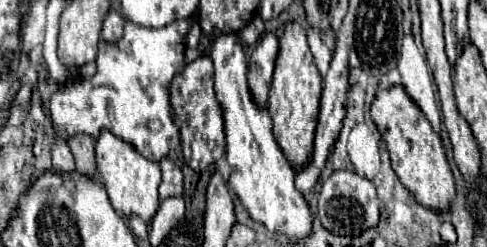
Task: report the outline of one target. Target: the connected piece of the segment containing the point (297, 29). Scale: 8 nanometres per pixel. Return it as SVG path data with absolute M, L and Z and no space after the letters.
M297 22L287 24L279 40L281 40L281 46L279 46L277 62L275 62L275 74L271 82L267 110L273 118L273 136L277 144L281 146L289 164L295 170L299 170L309 164L309 158L313 154L313 138L315 138L315 128L317 128L323 78L313 62L311 50L307 46L305 30Z

